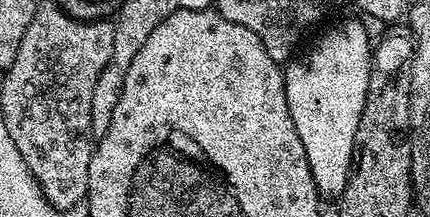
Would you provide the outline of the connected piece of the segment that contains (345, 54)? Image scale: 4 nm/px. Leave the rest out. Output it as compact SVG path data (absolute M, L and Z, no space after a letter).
M349 22L327 31L302 58L294 57L283 70L287 108L295 120L295 132L303 140L315 188L326 199L340 199L353 169L355 132L367 100L373 48L366 23Z

